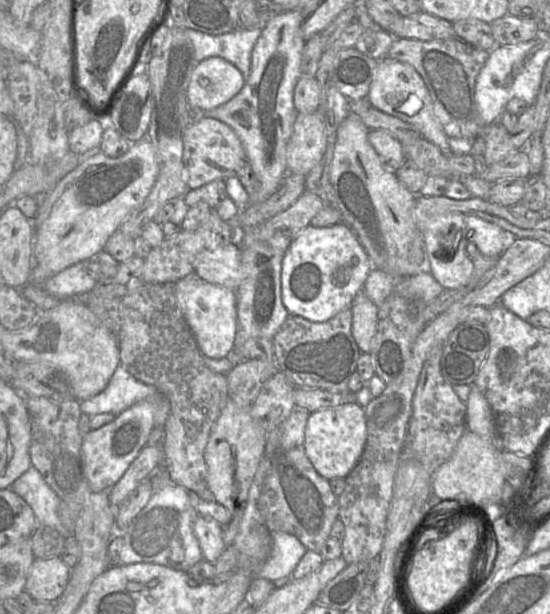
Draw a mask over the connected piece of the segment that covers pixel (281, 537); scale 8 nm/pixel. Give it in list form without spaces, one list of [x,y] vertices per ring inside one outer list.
[[[269,532],[271,551],[266,561],[257,569],[256,577],[270,581],[287,581],[307,548],[286,532]]]

